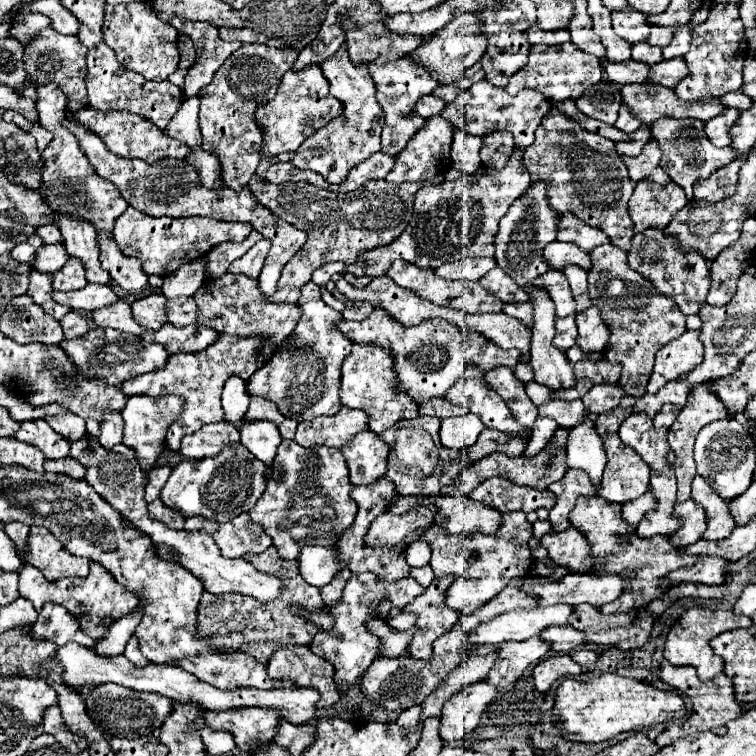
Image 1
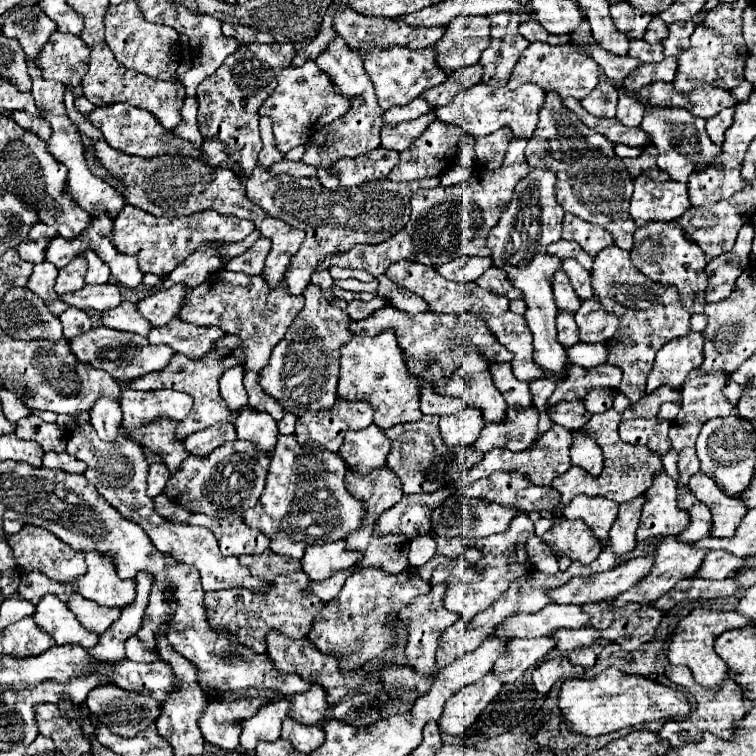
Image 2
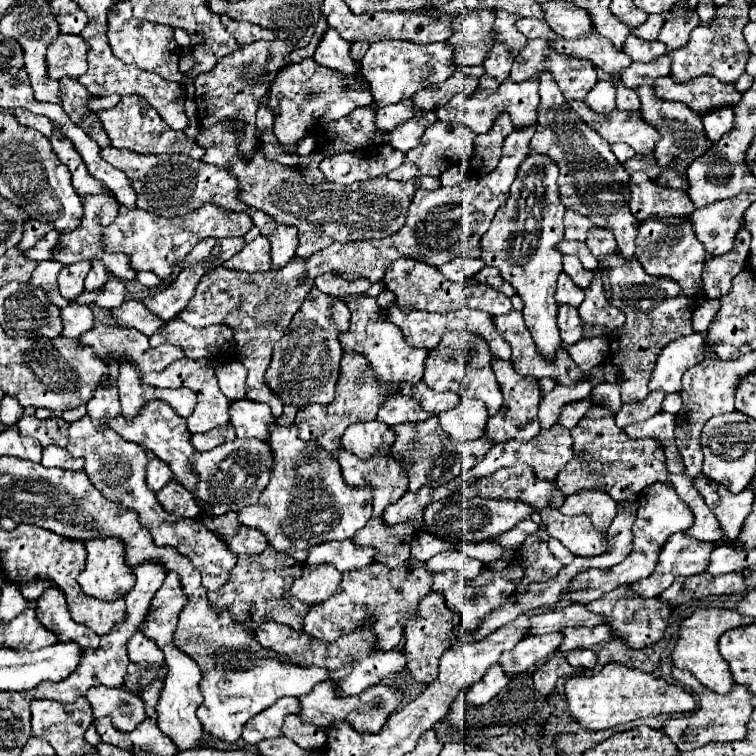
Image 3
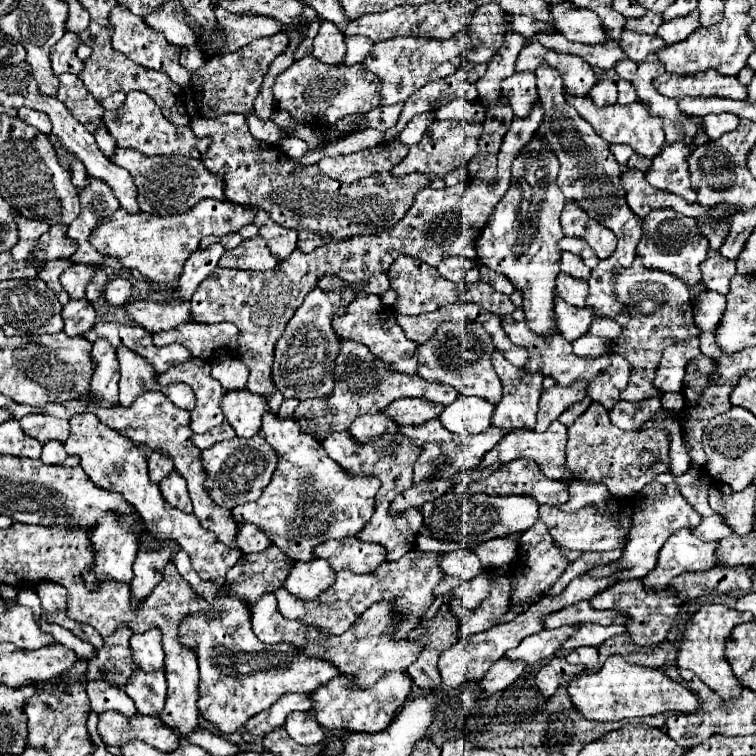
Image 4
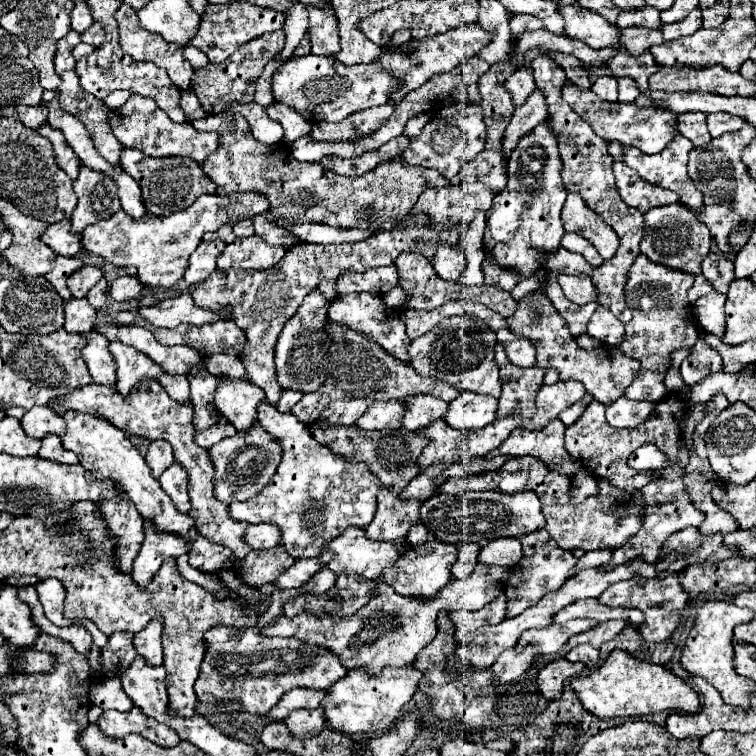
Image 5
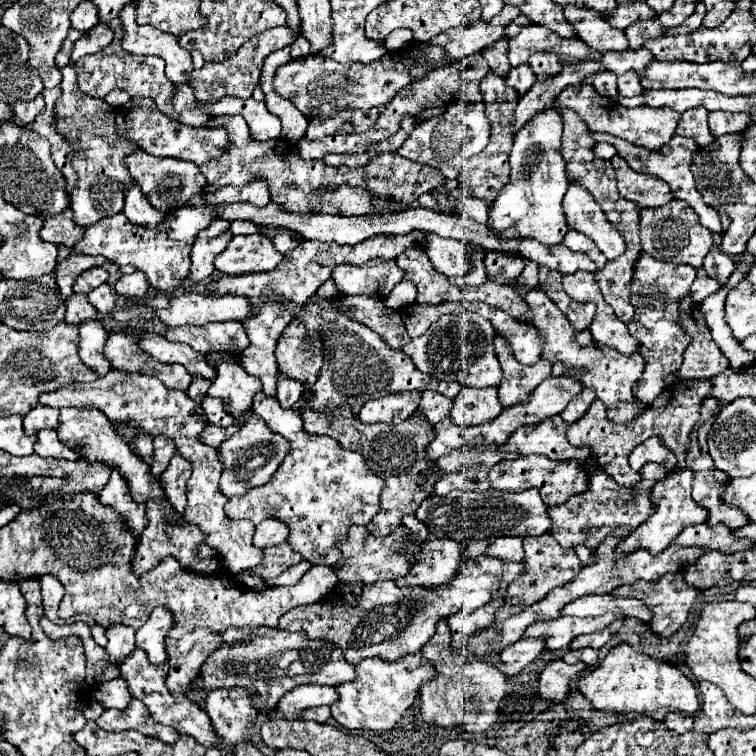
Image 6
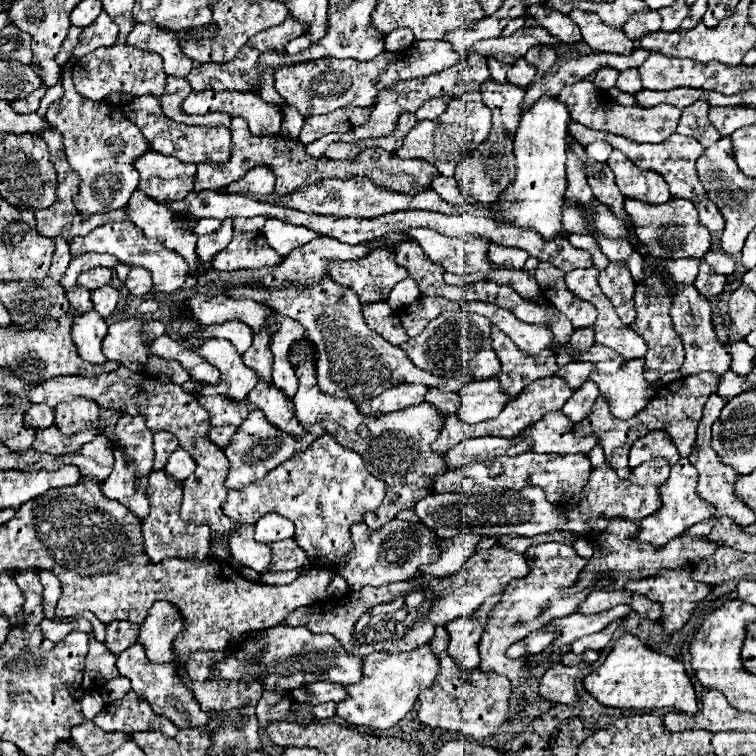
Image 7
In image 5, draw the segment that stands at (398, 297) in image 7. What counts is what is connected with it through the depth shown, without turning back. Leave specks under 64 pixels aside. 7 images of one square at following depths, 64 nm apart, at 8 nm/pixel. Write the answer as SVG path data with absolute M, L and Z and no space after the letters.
M394 286L390 292L386 292L386 294L382 296L382 300L384 300L388 306L392 306L392 308L400 308L400 306L406 302L406 294L404 294L404 290L402 290L400 286Z

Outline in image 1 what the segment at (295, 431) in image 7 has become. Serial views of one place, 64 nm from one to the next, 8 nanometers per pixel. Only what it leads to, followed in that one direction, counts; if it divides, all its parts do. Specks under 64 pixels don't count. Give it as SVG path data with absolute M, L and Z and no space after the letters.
M284 440L274 458L274 476L250 516L268 532L280 558L296 560L304 546L334 546L352 524L356 502L350 498L350 490L348 466L340 450L328 446L308 450L294 440Z

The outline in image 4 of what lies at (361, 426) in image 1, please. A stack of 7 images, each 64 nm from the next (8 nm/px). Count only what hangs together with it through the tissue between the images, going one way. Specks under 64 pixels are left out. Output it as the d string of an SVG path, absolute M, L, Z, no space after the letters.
M346 340L346 342L342 342L342 352L336 358L336 386L334 386L332 396L326 402L302 400L294 412L294 418L300 424L304 434L310 434L318 442L322 442L328 430L330 432L346 432L358 416L376 414L378 410L388 406L392 400L404 398L404 396L422 398L422 400L430 400L440 406L448 406L458 398L458 392L454 388L448 388L442 384L428 384L420 376L404 376L398 372L388 372L388 368L384 368L384 364L380 364L376 360L376 356L372 356L372 352L368 352L368 348L364 348L362 344L356 344L352 340Z

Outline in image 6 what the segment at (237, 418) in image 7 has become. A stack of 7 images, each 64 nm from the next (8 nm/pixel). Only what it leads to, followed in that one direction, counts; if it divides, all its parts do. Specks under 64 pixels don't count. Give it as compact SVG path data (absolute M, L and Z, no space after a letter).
M204 398L202 408L204 408L206 416L208 416L208 422L212 422L212 424L230 426L230 424L236 424L238 422L234 416L228 416L228 412L224 412L224 406L216 398Z

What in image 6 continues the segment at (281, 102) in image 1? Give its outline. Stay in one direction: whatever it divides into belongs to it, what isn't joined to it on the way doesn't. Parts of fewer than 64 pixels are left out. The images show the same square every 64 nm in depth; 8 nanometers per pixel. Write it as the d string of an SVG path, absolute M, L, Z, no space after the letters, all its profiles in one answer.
M384 54L372 64L340 64L326 56L304 56L286 62L274 74L274 92L290 100L304 116L332 118L342 110L368 110L374 106L388 104L408 80L408 64L400 56Z

